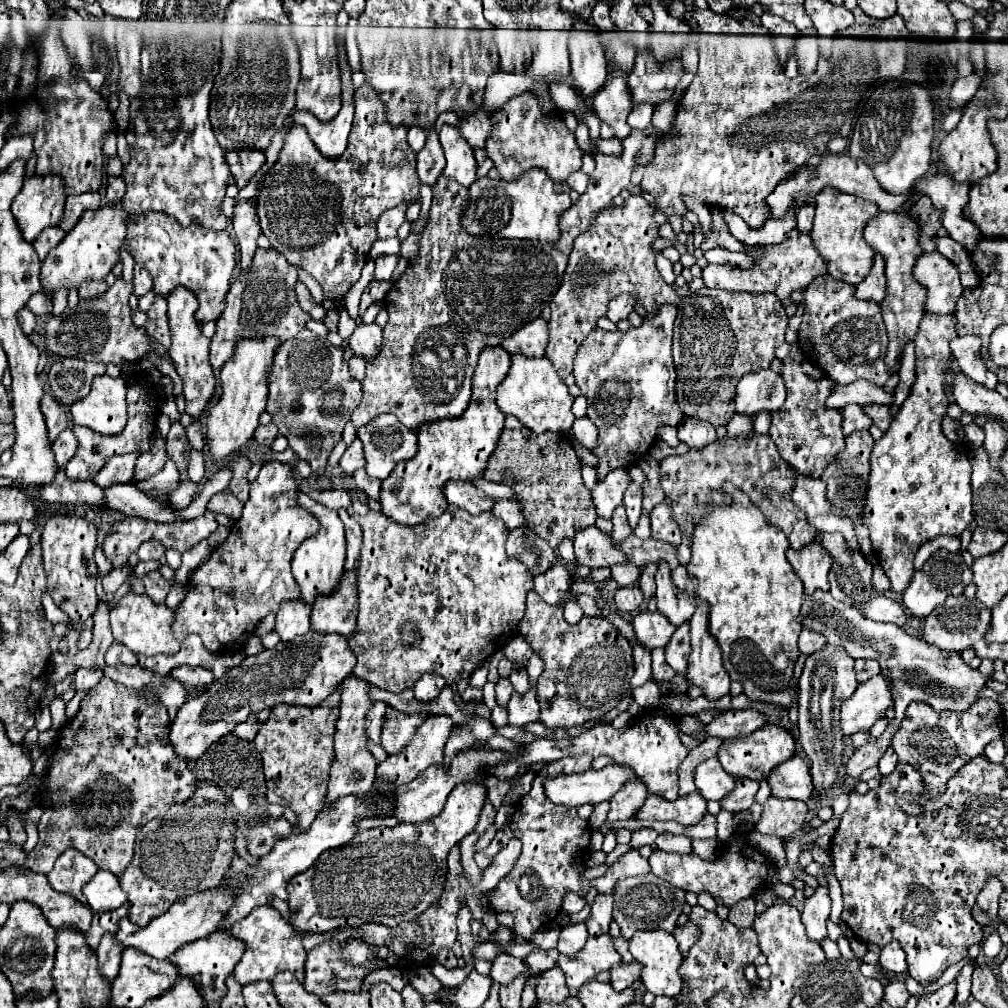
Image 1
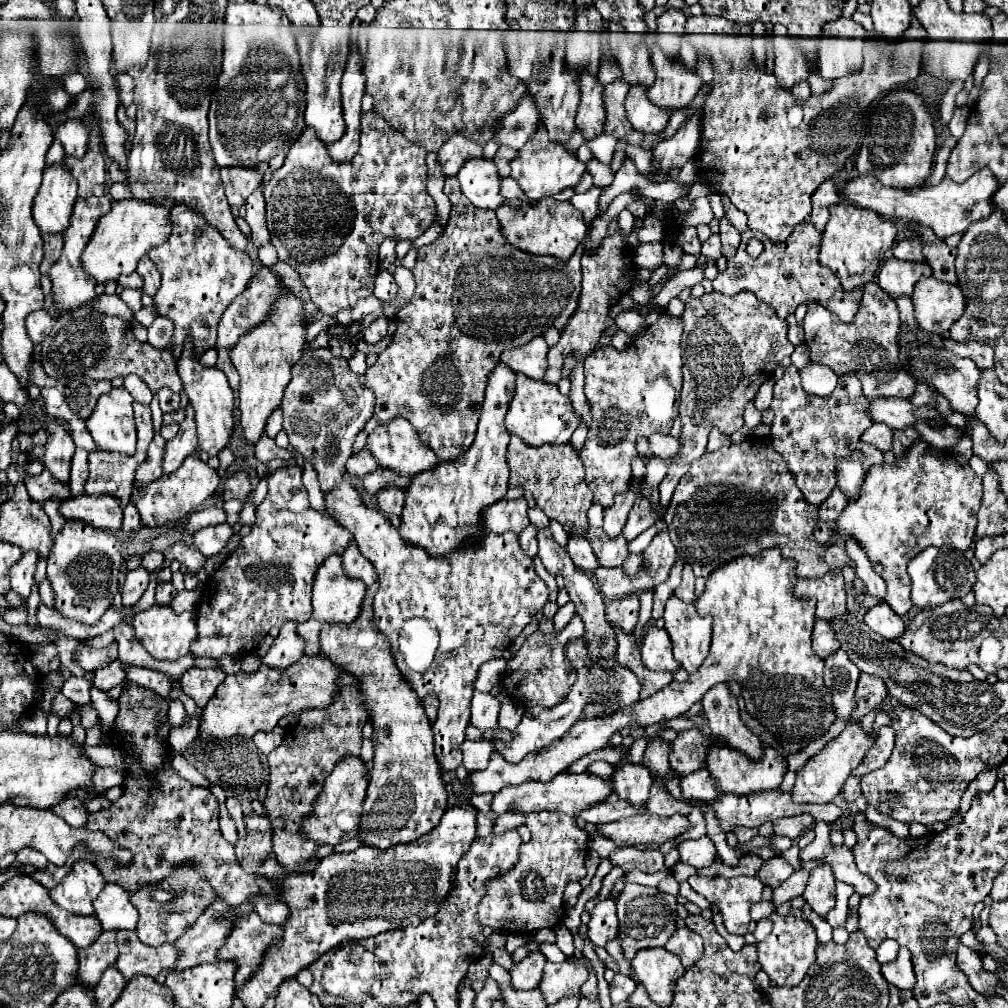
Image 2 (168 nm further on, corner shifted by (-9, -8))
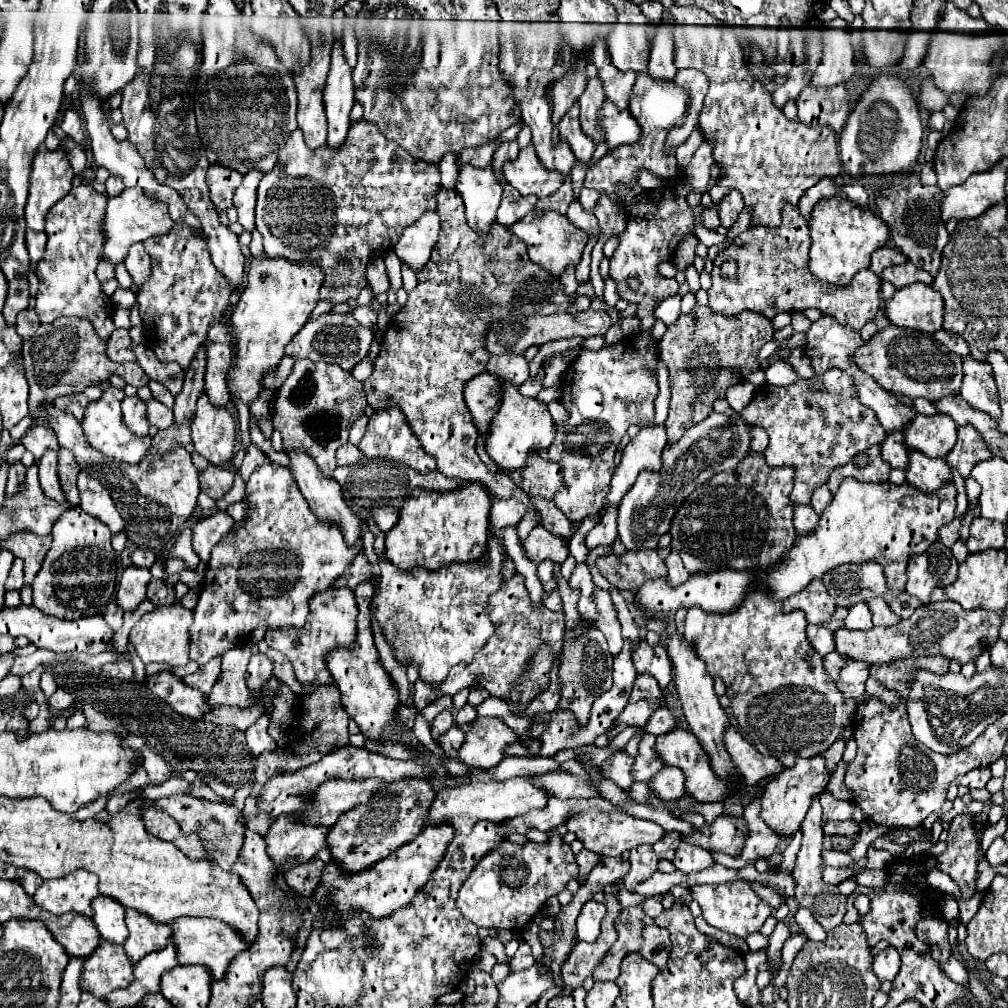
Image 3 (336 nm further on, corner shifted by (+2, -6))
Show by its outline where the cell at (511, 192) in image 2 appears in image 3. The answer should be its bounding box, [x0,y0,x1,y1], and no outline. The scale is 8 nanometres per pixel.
[497,184,537,228]

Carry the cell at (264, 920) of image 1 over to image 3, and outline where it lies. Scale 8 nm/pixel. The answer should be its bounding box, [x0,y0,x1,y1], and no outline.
[171,918,249,980]

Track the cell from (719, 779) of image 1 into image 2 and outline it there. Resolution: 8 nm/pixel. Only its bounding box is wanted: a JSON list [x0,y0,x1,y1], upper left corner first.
[680,768,722,804]

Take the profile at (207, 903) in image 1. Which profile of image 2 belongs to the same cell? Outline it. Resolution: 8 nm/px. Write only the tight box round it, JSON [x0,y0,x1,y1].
[116,930,180,980]

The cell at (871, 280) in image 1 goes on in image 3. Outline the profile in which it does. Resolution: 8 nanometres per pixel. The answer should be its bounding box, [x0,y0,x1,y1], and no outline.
[883,262,933,288]

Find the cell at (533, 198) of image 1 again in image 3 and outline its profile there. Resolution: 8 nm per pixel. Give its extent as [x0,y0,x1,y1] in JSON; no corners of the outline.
[511,212,587,276]

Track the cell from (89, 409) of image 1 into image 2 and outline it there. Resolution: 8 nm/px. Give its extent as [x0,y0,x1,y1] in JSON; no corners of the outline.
[86,386,136,454]

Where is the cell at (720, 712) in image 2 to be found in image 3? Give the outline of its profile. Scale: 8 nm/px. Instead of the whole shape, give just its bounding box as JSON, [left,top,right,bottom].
[725,728,783,786]

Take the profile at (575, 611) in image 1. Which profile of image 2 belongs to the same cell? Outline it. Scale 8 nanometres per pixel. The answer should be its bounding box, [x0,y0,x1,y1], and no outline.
[502,616,586,708]

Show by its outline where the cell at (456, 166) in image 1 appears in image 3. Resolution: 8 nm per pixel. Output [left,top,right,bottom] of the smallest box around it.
[455,166,503,238]

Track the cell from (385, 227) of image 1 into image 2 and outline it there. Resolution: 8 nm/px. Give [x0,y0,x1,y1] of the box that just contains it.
[380,238,398,268]

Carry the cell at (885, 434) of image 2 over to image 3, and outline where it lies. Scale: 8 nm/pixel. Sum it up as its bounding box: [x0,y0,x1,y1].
[881,432,909,470]

